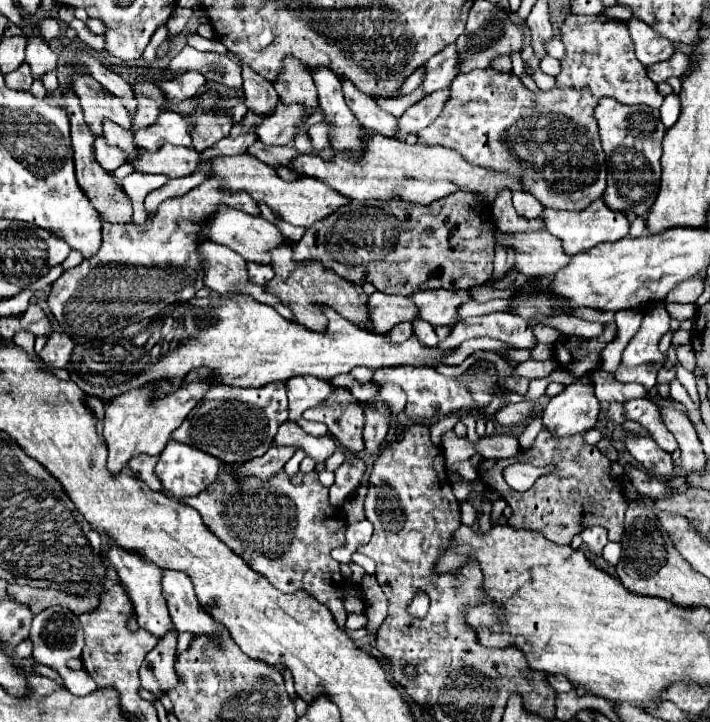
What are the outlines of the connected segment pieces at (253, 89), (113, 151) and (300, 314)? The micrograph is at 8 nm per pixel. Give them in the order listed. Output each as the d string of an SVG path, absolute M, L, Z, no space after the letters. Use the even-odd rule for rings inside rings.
M226 53L226 57L242 67L242 89L246 95L246 107L254 113L272 113L278 103L272 83L260 77L256 71L248 69L248 65L244 65L234 53Z
M100 137L96 139L96 159L100 159L102 167L104 167L108 173L112 173L116 167L120 167L120 165L124 163L122 151L116 149L116 147L108 147L108 145L104 143L104 139L100 139Z
M286 241L270 251L270 267L274 269L274 279L266 283L268 293L280 297L280 301L284 301L284 305L292 309L294 321L300 325L308 325L308 329L324 331L328 323L328 319L314 305L334 307L348 321L356 323L356 285L352 285L352 281L344 281L344 277L340 277L338 273L330 273L330 269L324 269L320 261L292 261L292 249L294 243Z

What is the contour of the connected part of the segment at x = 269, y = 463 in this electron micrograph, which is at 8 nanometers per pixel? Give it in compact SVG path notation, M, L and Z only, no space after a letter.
M272 447L268 449L262 457L254 457L252 461L246 461L242 465L236 465L236 473L234 477L260 477L260 479L268 479L274 477L276 473L282 471L282 467L286 465L286 461L294 455L294 447Z

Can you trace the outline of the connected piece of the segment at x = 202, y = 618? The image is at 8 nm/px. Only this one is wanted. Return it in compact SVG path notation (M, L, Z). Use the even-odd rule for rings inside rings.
M162 569L162 593L178 631L190 631L194 637L218 631L218 623L200 607L192 581L184 571Z

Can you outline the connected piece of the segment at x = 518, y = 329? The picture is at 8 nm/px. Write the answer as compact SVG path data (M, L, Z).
M496 311L482 317L468 317L458 321L452 333L444 341L440 341L438 347L458 347L472 337L494 337L516 349L534 349L538 345L538 339L532 333L532 325L526 319L512 313Z

